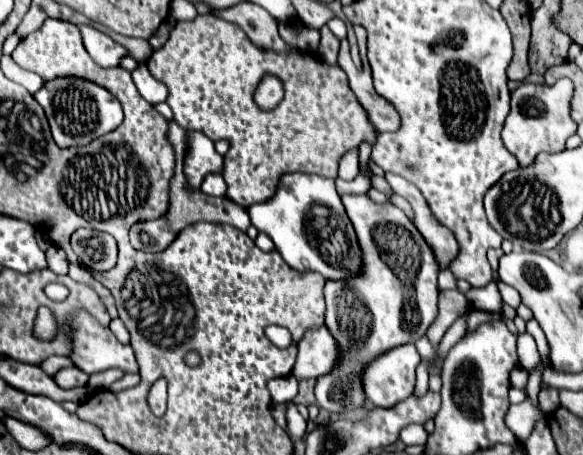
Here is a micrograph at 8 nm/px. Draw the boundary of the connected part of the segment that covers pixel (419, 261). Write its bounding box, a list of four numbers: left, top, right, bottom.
[316,195,438,413]

